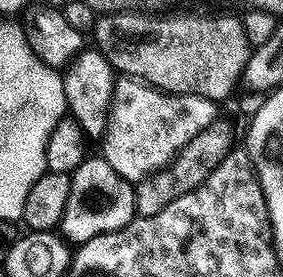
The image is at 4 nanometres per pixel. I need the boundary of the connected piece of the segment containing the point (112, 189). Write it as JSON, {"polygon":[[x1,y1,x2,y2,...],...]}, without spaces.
{"polygon":[[103,156,88,157,70,175,71,192,59,227,62,237,74,245,81,245,95,236,121,230,136,217,136,189,119,176]]}

